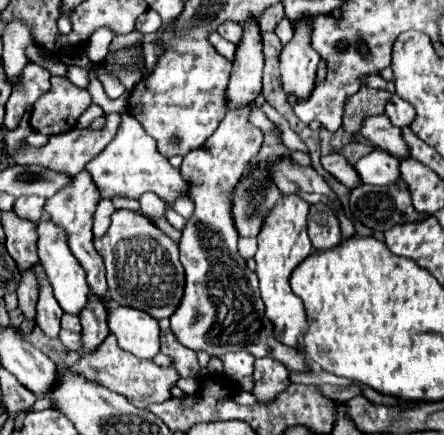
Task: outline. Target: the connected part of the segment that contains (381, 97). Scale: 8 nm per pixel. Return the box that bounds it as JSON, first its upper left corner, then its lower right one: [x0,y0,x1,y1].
[342,85,390,135]

